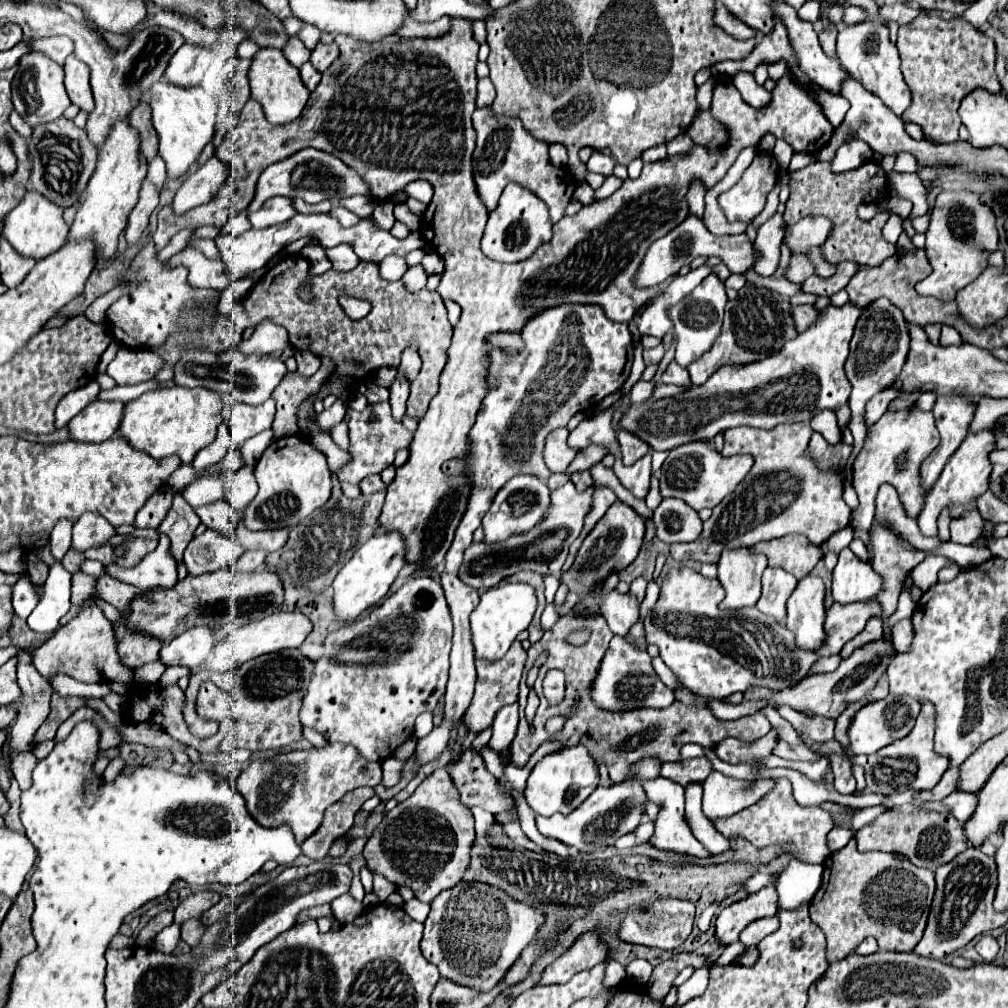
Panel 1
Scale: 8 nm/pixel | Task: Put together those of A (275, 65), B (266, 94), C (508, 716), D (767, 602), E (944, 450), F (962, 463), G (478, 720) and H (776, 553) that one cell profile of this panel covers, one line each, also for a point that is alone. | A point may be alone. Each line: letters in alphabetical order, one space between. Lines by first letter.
A B
C
D
E
F
G
H

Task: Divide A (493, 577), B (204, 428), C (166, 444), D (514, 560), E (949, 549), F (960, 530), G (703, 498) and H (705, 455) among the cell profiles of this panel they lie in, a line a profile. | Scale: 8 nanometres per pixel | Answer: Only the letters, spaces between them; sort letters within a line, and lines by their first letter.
A D
B C
E
F
G H

